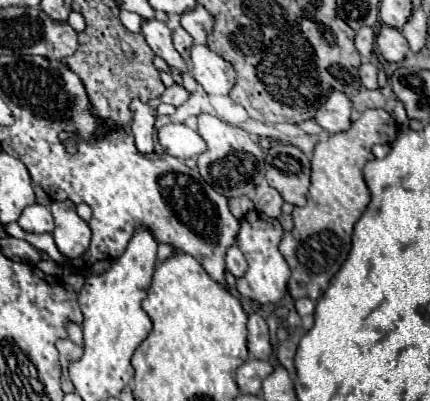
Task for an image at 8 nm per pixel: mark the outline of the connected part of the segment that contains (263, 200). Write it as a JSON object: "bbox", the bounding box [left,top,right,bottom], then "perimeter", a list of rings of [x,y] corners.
{"bbox":[254,182,284,218],"perimeter":[[[266,182],[258,184],[256,196],[254,196],[254,206],[258,212],[264,212],[272,218],[278,218],[282,214],[282,204],[284,204],[282,196],[272,186],[268,186]]]}

